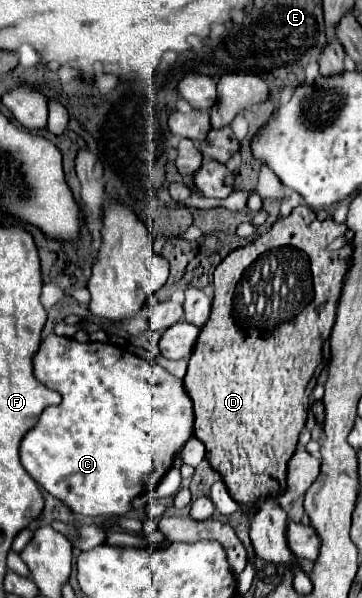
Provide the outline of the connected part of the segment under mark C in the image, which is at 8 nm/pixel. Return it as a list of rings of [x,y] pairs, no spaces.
[[[49,334],[41,342],[41,346],[33,358],[33,374],[43,386],[61,392],[63,402],[59,406],[47,406],[43,410],[39,422],[23,436],[21,464],[33,476],[33,480],[37,484],[41,484],[49,494],[53,494],[61,502],[65,502],[73,512],[79,512],[83,516],[121,516],[121,514],[125,514],[131,508],[131,500],[143,492],[143,482],[151,478],[151,486],[157,486],[157,482],[163,478],[163,474],[173,466],[173,460],[175,460],[177,452],[181,450],[181,446],[193,436],[193,402],[191,402],[191,398],[187,398],[181,380],[175,378],[173,374],[169,374],[163,366],[149,362],[141,356],[135,356],[115,344],[109,344],[109,342],[85,342],[83,344],[83,342],[77,342],[75,338]]]

